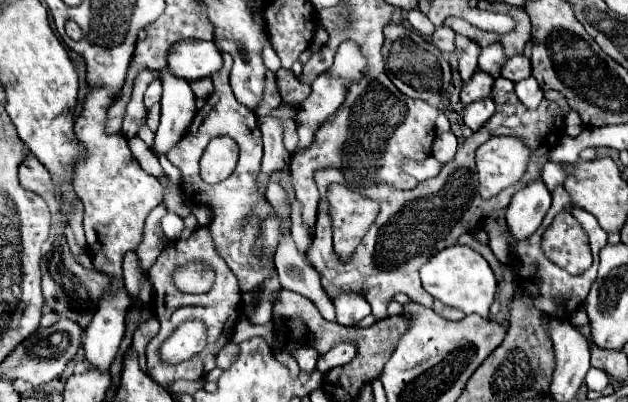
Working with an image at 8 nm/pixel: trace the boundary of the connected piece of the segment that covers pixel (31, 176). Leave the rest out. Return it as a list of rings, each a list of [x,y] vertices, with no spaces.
[[[31,152],[25,156],[25,160],[19,166],[19,182],[23,188],[27,188],[35,194],[41,194],[41,196],[53,194],[53,180],[51,180],[49,172]]]

